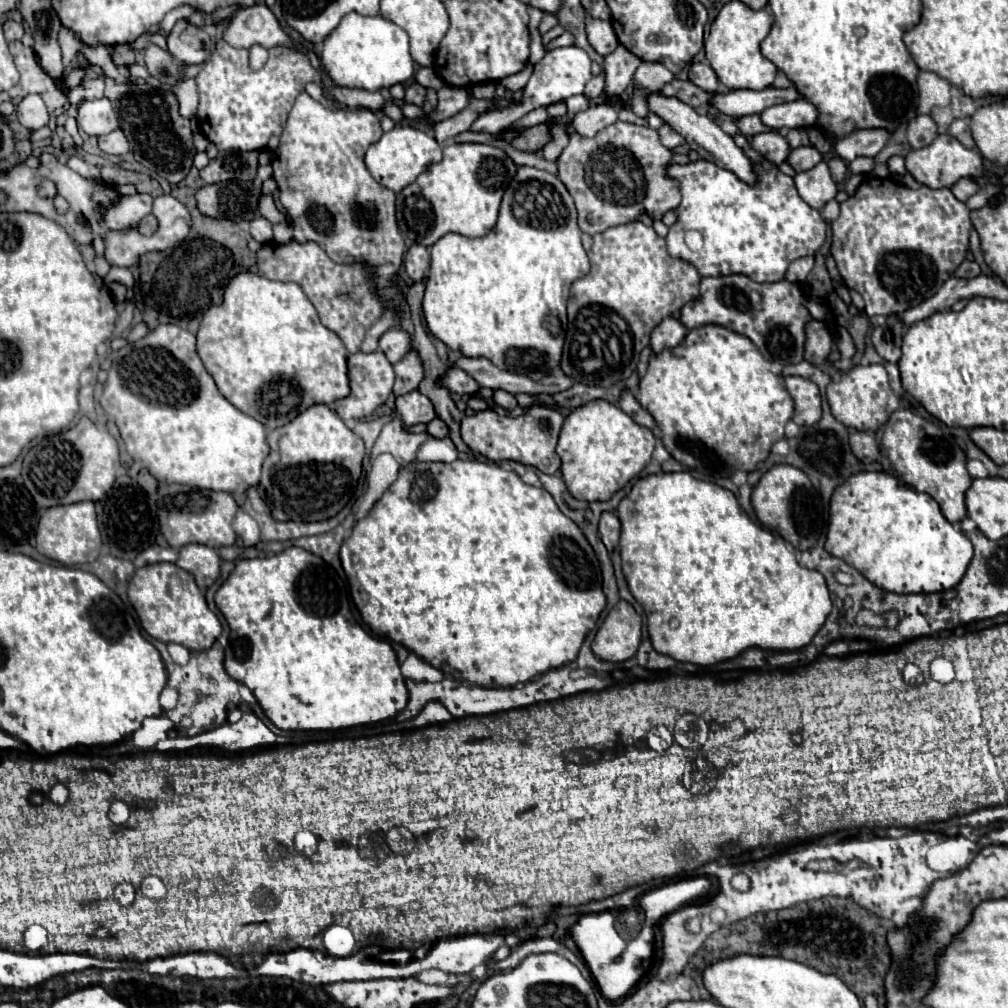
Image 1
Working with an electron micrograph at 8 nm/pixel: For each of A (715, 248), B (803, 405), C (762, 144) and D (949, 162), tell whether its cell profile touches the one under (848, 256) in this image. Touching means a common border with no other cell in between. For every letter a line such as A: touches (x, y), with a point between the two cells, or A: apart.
A: touches (828, 234)
B: apart
C: apart
D: touches (935, 189)

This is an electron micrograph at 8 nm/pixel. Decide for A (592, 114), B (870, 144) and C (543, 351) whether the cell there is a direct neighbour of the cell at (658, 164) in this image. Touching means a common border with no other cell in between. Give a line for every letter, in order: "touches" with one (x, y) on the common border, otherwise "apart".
A: touches (595, 134)
B: apart
C: touches (573, 201)

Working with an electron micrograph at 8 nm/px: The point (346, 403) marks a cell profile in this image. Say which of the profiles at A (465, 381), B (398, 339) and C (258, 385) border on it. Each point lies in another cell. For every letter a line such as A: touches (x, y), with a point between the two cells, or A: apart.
A: apart
B: touches (385, 356)
C: touches (349, 382)

